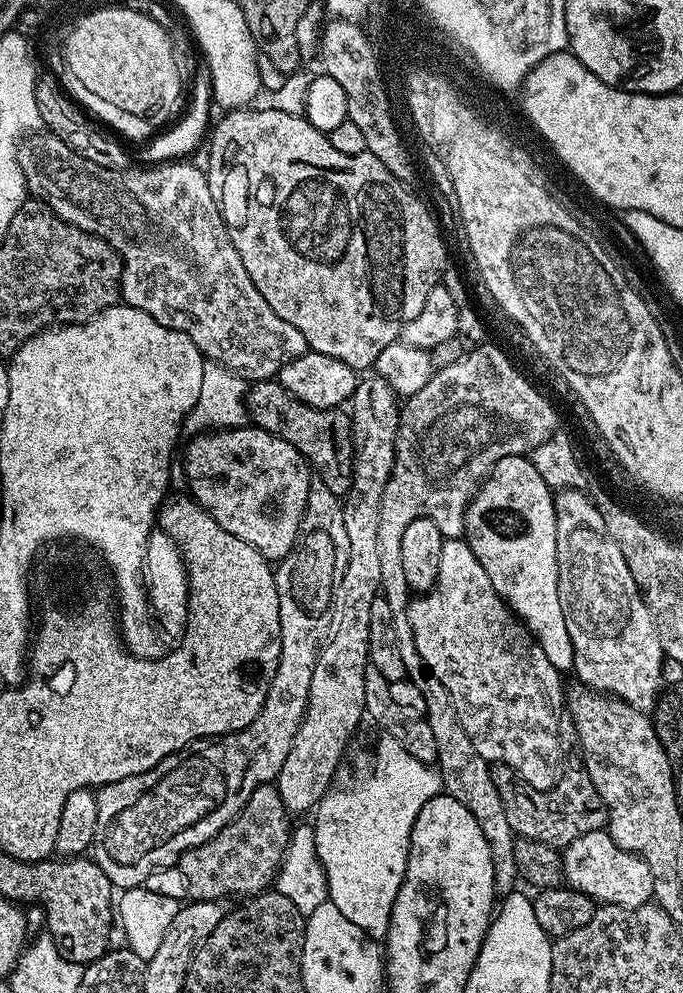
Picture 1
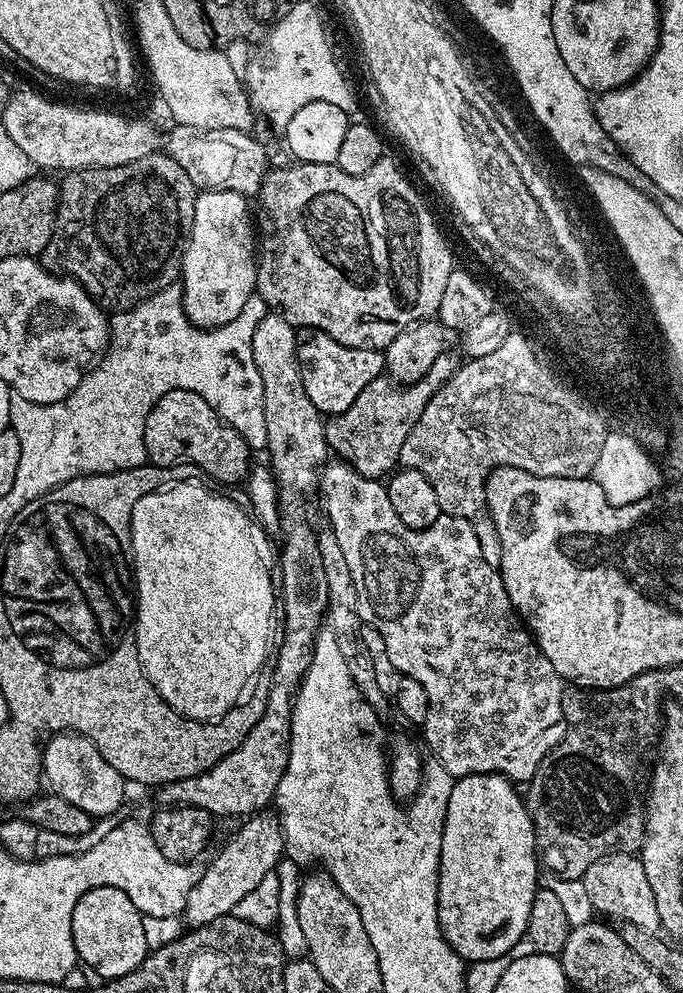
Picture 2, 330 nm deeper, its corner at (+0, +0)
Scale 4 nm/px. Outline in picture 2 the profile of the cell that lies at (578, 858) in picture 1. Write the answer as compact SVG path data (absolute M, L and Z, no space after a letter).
M613 854L603 860L596 860L582 879L590 902L601 917L612 916L613 921L634 922L634 926L642 926L642 930L647 932L656 932L661 927L662 913L656 905L657 889L650 886L650 878L646 878L646 870L639 855Z

